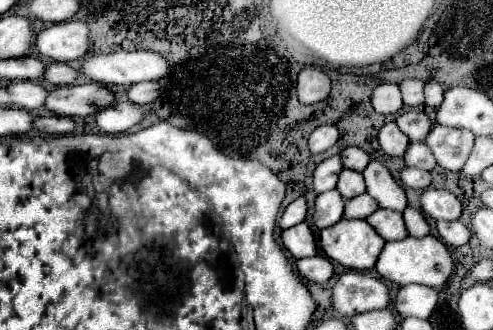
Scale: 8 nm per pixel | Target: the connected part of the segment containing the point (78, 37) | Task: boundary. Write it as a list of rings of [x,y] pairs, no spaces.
[[[79,20],[53,24],[37,34],[39,54],[55,62],[79,60],[89,52],[89,26]]]

